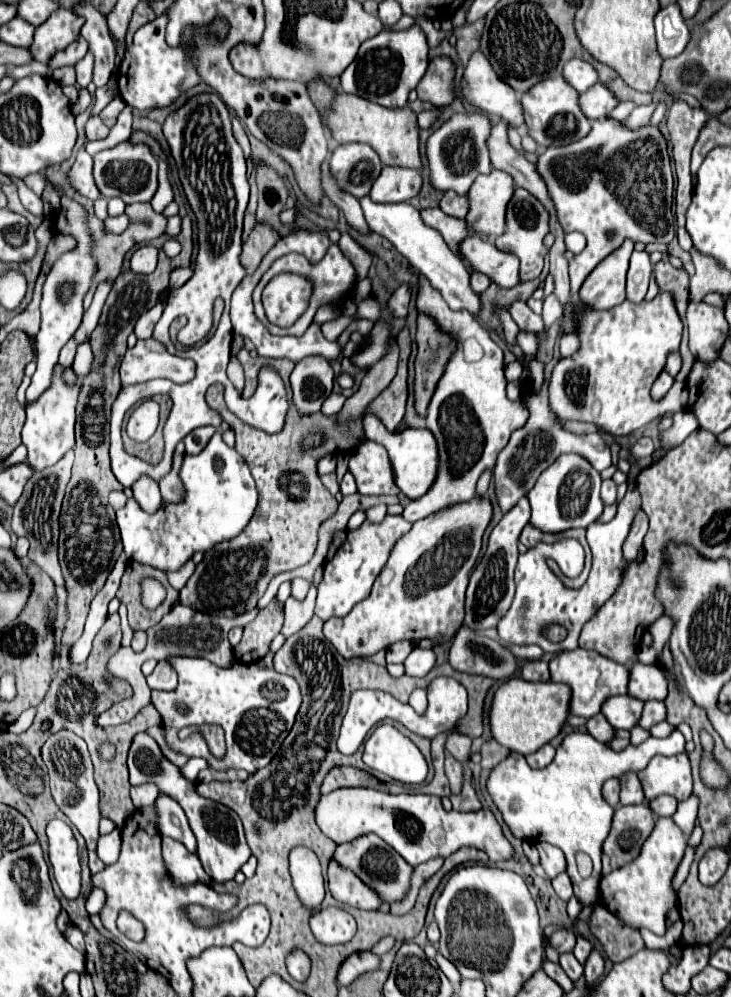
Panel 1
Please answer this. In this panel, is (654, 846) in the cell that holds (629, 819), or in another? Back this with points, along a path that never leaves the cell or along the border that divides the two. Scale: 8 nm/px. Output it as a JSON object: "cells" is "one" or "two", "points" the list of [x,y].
{"cells":"two","points":[[602,877],[608,876],[613,870],[625,867],[625,864],[629,864],[629,862],[637,859],[645,840],[651,835],[655,827],[656,817]]}

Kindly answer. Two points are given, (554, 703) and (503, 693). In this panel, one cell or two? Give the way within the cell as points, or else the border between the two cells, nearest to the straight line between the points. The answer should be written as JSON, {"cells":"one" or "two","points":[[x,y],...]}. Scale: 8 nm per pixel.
{"cells":"one","points":[[527,706]]}

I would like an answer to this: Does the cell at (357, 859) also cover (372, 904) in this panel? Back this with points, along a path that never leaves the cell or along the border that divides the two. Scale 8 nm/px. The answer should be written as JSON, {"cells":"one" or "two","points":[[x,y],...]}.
{"cells":"two","points":[[339,864],[343,868],[352,870],[355,876],[361,879],[363,884],[369,885],[369,888],[372,888],[373,892],[380,896],[382,903]]}

